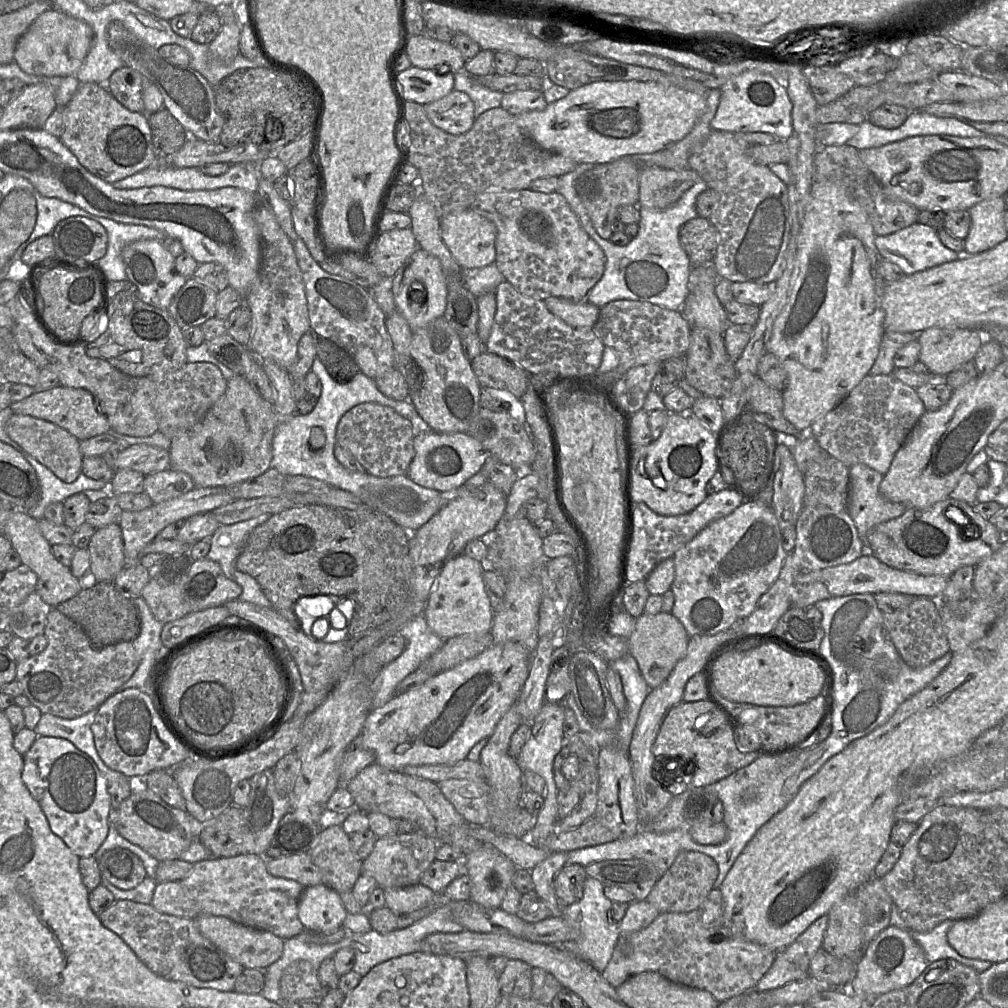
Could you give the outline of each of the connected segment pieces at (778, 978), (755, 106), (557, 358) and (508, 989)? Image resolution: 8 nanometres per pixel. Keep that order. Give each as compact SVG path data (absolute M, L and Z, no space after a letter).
M779 953L770 969L757 982L753 990L758 992L769 991L790 982L804 979L808 975L807 971L788 961L782 953Z
M746 71L727 80L720 91L720 101L711 122L711 131L734 134L762 132L774 135L780 141L792 135L791 100L787 89L772 76L759 71Z
M507 280L500 283L494 291L496 313L486 344L482 343L477 333L461 338L463 351L469 361L485 350L506 358L520 366L531 376L531 386L535 382L540 385L555 386L584 382L594 378L602 361L604 344L597 336L594 328L575 328L552 314L543 300L535 299L520 293Z
M509 959L499 975L501 995L530 998L532 990L532 967L522 960Z

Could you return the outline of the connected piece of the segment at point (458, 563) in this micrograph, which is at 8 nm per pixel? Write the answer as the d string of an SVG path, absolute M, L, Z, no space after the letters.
M465 553L450 559L433 585L424 616L430 629L444 641L463 634L490 632L494 611L485 591L482 564Z

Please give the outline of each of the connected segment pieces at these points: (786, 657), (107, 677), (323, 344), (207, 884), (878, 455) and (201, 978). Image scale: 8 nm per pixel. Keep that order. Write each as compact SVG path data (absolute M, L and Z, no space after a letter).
M772 643L761 645L746 653L723 654L713 666L712 683L714 692L731 702L771 707L795 706L819 695L825 698L829 686L826 672L819 664L812 659L792 655Z
M56 608L48 613L45 631L47 647L40 654L29 656L17 662L16 681L30 704L37 707L42 714L51 714L60 718L73 719L99 707L114 690L127 682L137 670L142 657L131 642L119 642L103 648L94 648L83 629L72 619Z
M317 337L316 358L325 366L332 378L338 382L349 382L360 372L353 358L330 340Z
M260 855L209 857L194 863L190 873L180 883L196 903L200 914L224 916L238 924L268 931L283 940L305 930L298 917L298 907L306 888L294 880L271 875Z
M892 374L866 375L834 409L817 418L808 434L847 467L865 464L885 475L907 436L926 412L916 389Z
M115 900L98 915L98 919L105 928L118 935L150 971L163 979L230 992L244 970L242 965L207 940L193 919L161 913L151 904Z

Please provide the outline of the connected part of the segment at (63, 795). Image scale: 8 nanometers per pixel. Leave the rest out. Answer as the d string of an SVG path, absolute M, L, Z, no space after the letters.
M38 736L28 752L23 755L22 780L41 808L52 832L78 857L93 856L109 831L111 798L108 781L92 758L66 739Z

